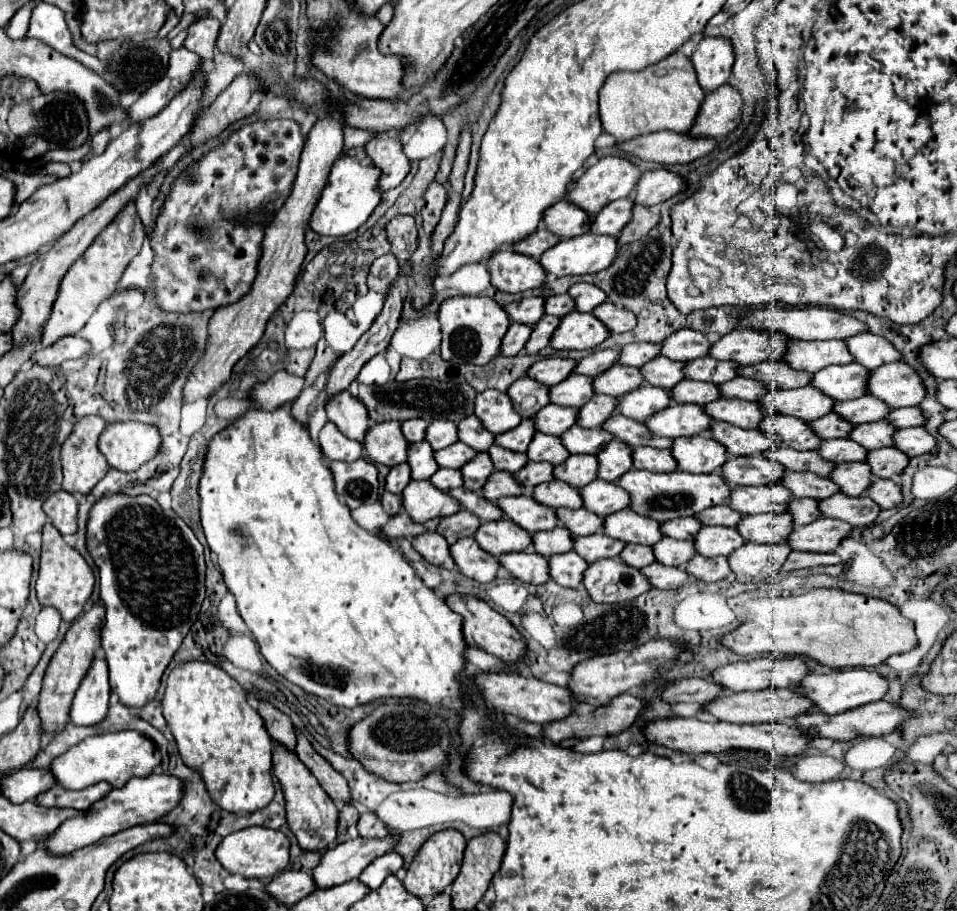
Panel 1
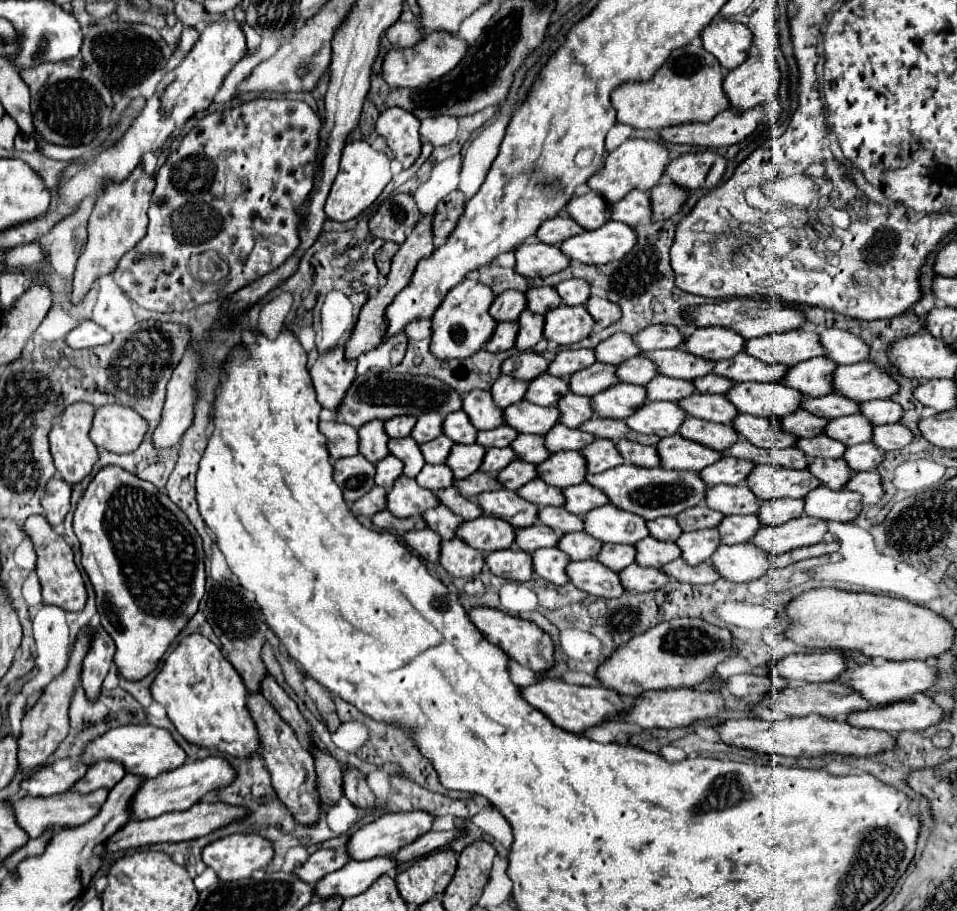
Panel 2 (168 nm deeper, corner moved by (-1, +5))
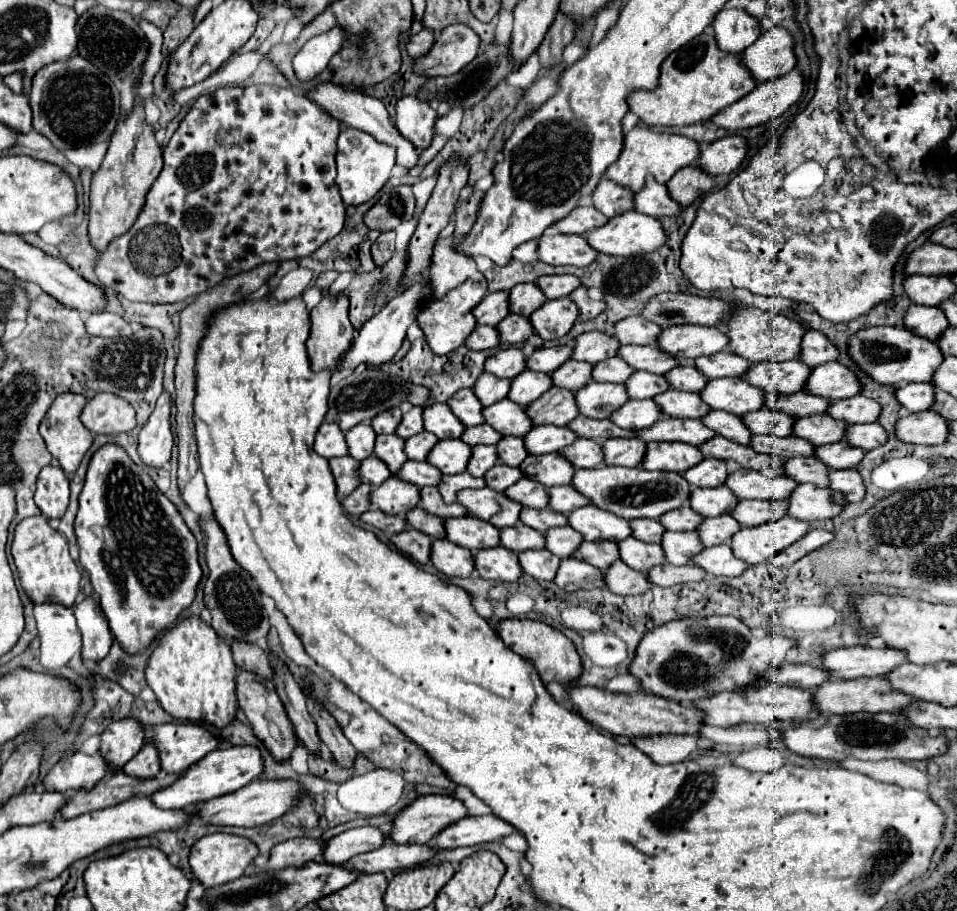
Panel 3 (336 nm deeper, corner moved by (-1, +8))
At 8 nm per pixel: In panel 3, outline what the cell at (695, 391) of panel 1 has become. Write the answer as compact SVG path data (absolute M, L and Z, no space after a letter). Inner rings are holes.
M638 370L634 372L628 380L626 380L626 390L630 398L642 400L642 398L654 398L660 392L666 392L670 388L668 380L664 380L664 376L660 374L652 374L652 372L644 372Z

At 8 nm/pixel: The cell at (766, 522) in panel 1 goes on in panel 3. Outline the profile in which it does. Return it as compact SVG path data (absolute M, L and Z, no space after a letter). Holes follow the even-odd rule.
M730 514L706 518L698 528L700 540L704 542L704 546L716 546L716 544L730 542L738 530L740 530L740 526L736 524L736 520Z

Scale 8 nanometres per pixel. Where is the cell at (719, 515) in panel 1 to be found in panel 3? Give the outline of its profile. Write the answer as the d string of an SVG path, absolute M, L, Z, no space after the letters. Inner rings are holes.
M684 504L660 516L660 522L668 530L696 530L704 522L704 516L698 516L698 512L692 512L692 506Z

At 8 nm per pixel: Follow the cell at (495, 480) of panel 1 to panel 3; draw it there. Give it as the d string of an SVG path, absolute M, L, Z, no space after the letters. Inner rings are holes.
M470 472L454 474L454 476L442 476L442 482L438 484L438 490L444 498L444 502L454 502L456 494L464 488L484 488L486 482L482 478L474 478Z

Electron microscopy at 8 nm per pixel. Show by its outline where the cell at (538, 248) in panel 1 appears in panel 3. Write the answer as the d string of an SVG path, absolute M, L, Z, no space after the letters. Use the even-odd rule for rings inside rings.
M584 206L584 208L574 208L566 218L558 220L554 228L560 234L586 234L594 228L600 228L608 222L604 214L600 214L594 206Z

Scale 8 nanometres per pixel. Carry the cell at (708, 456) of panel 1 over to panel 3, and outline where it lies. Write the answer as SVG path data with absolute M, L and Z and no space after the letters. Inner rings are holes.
M648 442L648 450L642 462L646 470L674 470L686 472L704 460L704 454L698 446L684 442Z

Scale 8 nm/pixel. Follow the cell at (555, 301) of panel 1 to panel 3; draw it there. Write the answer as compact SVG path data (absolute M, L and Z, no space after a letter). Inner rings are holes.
M518 284L510 290L510 312L530 316L546 302L544 292L536 284Z

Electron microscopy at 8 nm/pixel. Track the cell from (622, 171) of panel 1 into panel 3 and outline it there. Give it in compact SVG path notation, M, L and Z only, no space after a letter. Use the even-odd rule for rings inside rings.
M632 128L624 136L624 148L620 152L620 158L606 168L604 176L614 180L616 184L630 188L632 192L638 192L644 186L644 178L652 176L656 182L664 184L668 182L680 168L690 166L698 156L698 142L686 138L686 136L676 136L676 134L658 134L648 128Z

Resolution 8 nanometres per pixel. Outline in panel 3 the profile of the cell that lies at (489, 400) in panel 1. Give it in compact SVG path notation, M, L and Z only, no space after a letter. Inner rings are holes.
M464 388L464 390L456 392L456 394L452 396L452 400L448 400L448 406L452 408L454 416L456 416L464 426L484 424L482 404L480 404L480 400L476 400L476 394L472 392L472 388Z

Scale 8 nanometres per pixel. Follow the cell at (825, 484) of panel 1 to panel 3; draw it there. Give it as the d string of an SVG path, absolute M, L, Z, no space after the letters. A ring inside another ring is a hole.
M740 468L728 476L726 486L738 498L788 500L788 496L794 492L794 488L798 484L796 484L796 480L788 480L788 476L784 476L782 472L768 476L764 472L752 472L752 470Z

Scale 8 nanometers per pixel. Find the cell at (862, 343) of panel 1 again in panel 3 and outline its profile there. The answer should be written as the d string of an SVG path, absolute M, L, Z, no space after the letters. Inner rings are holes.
M808 330L802 338L802 356L800 360L804 360L808 366L820 366L832 360L838 360L840 350L828 340L826 334L818 332L818 330Z

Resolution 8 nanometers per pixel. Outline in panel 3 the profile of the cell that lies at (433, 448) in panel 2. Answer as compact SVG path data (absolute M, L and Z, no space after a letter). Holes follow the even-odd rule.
M424 430L424 432L420 432L420 434L406 440L406 454L408 454L410 460L422 462L422 460L426 460L428 452L432 452L436 442L438 442L436 436L432 436L430 432Z

